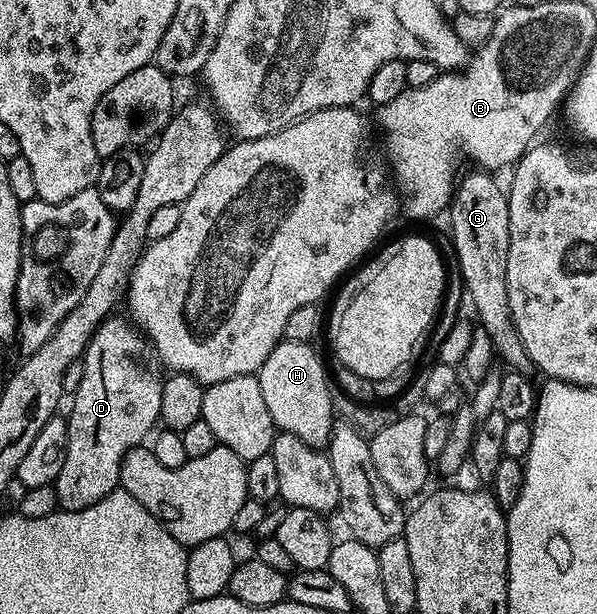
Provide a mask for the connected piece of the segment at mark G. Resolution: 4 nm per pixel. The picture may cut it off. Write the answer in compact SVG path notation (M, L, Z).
M477 172L470 174L463 181L459 181L454 197L448 212L452 222L452 236L454 238L454 256L460 260L463 285L466 289L467 297L472 300L476 310L475 315L479 323L483 326L490 324L504 324L502 320L506 318L508 308L507 294L507 254L510 247L510 210L509 199L505 191L491 179L489 173Z

